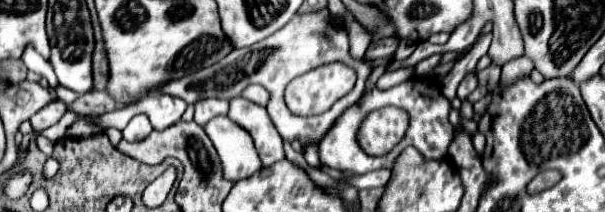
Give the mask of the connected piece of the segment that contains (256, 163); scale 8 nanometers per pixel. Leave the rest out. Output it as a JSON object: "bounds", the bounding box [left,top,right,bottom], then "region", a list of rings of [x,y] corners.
{"bounds":[204,116,262,182],"region":[[[228,116],[212,118],[204,130],[218,152],[222,176],[226,180],[238,182],[262,168],[260,158],[256,158],[252,138],[248,138],[248,134],[244,134],[244,130],[240,130],[240,126],[236,126]]]}

